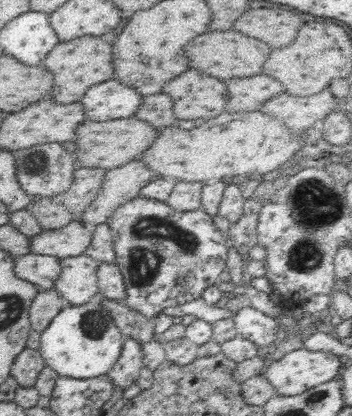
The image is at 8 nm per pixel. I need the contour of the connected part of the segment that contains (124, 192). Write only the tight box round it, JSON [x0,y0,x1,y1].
[81,159,159,227]

